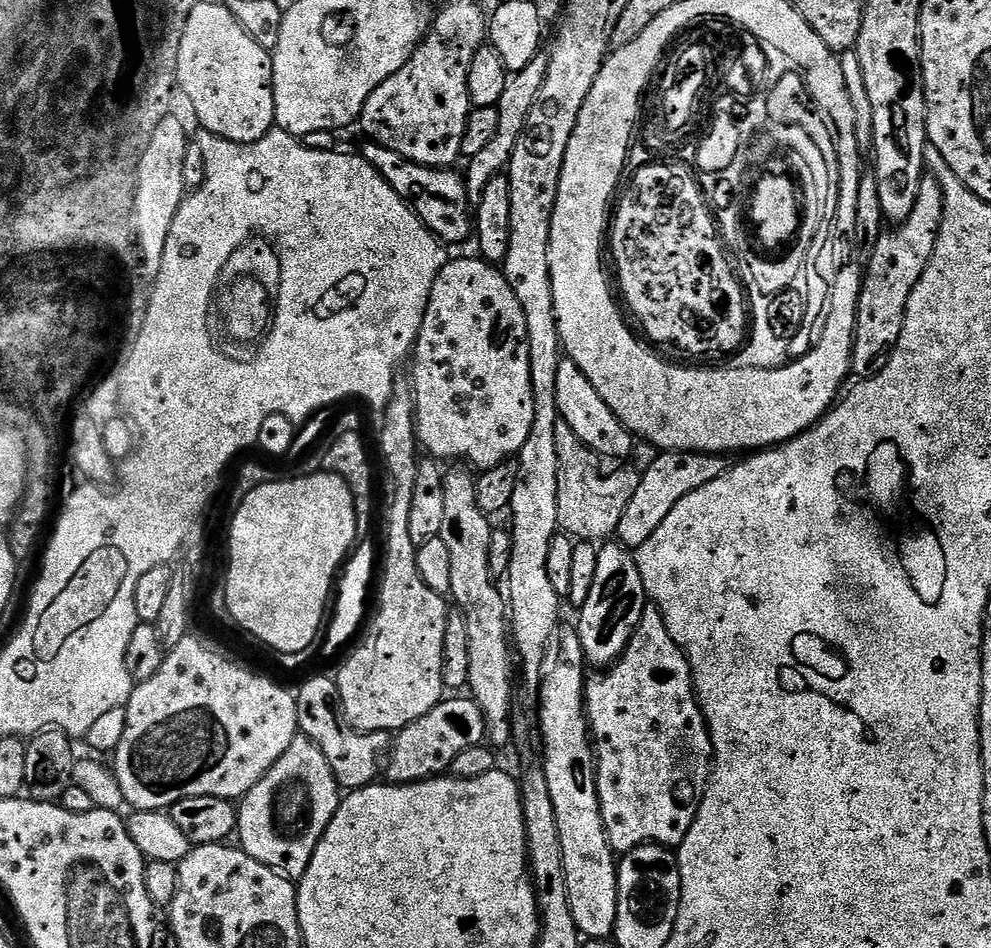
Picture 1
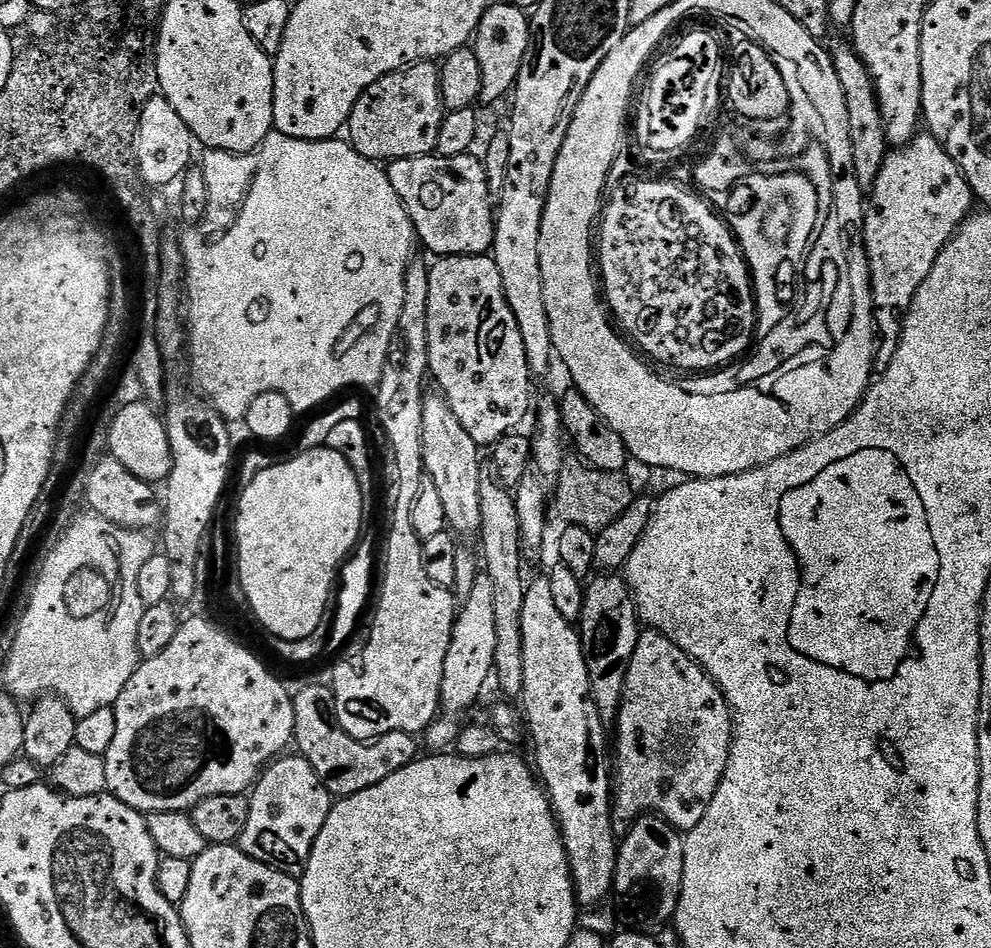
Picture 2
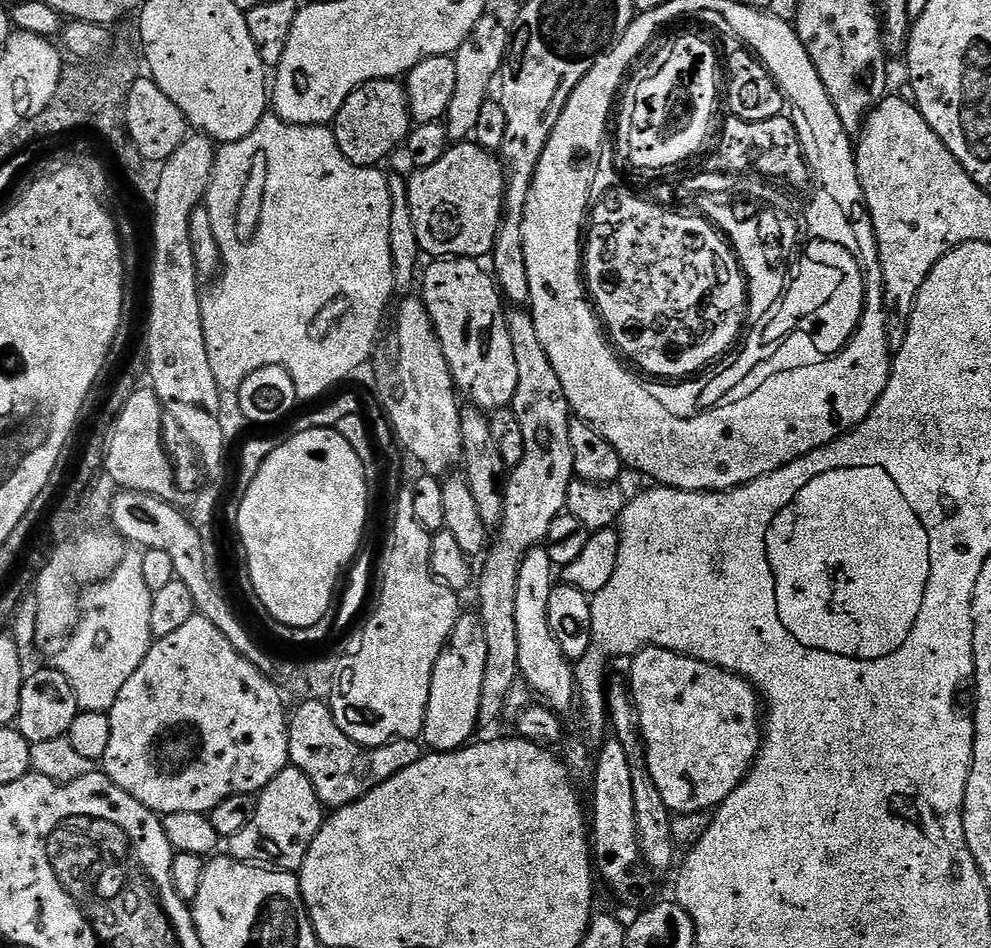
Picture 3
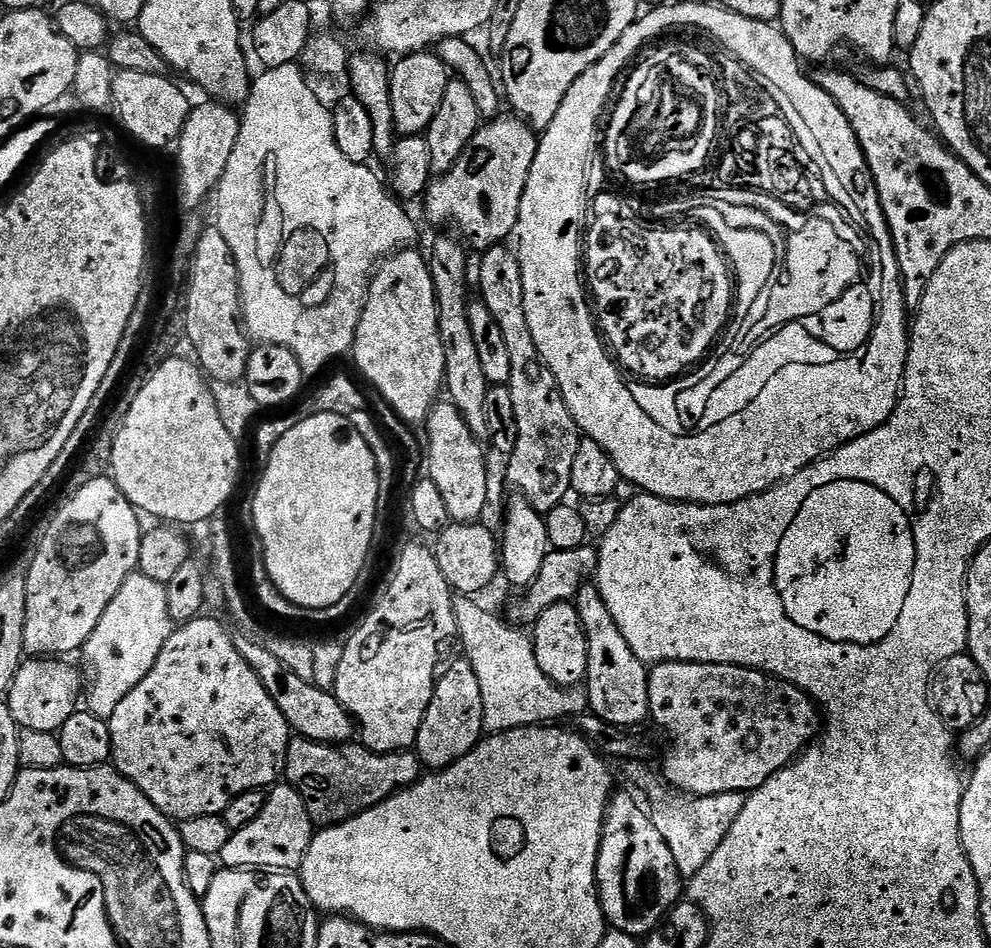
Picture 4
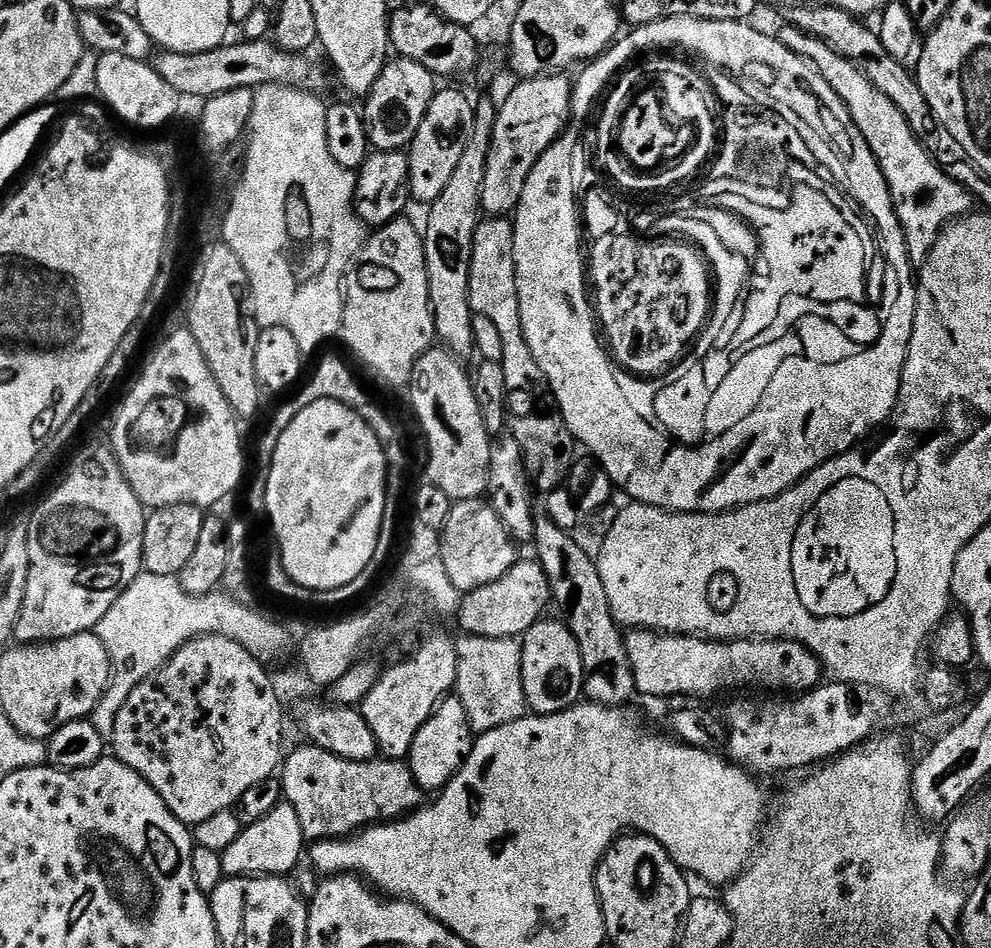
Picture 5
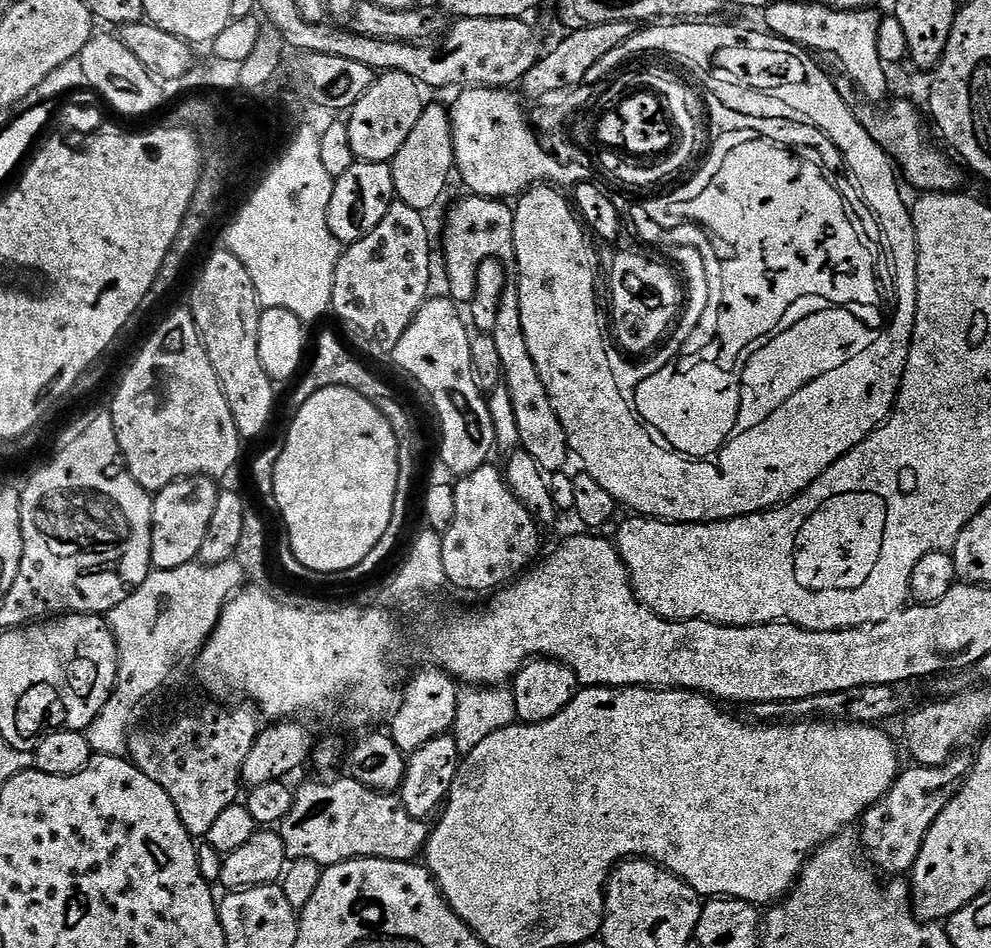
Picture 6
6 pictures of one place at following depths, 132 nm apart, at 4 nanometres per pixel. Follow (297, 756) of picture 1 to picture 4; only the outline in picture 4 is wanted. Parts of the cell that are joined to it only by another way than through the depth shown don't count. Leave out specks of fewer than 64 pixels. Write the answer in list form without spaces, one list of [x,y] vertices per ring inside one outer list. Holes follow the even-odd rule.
[[[280,782],[267,793],[267,797],[262,814],[258,814],[250,826],[242,826],[242,830],[233,832],[230,842],[222,846],[218,860],[224,868],[295,873],[306,858],[306,850],[314,835],[314,825],[302,794],[298,794],[291,784]]]

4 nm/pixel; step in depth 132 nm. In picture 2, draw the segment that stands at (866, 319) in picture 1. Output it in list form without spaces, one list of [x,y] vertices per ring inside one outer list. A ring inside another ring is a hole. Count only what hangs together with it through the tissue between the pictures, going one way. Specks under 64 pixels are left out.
[[[917,134],[903,148],[892,148],[884,165],[878,170],[878,178],[864,210],[864,253],[868,255],[868,281],[872,284],[872,319],[878,333],[874,357],[877,373],[885,372],[890,366],[898,350],[904,319],[914,302],[914,294],[918,294],[918,286],[926,282],[926,274],[930,274],[938,254],[968,219],[973,211],[972,204],[974,205],[974,197],[968,180],[960,173],[959,166],[952,161],[948,151],[931,134]]]

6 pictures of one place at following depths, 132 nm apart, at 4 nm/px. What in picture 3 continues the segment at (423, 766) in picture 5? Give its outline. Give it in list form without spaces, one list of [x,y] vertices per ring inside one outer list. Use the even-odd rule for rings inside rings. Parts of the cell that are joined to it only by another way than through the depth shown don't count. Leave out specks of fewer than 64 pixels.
[[[461,613],[431,675],[430,702],[427,703],[427,714],[420,735],[431,751],[455,752],[473,739],[472,734],[479,727],[478,706],[481,705],[486,655],[486,632],[479,613]]]

